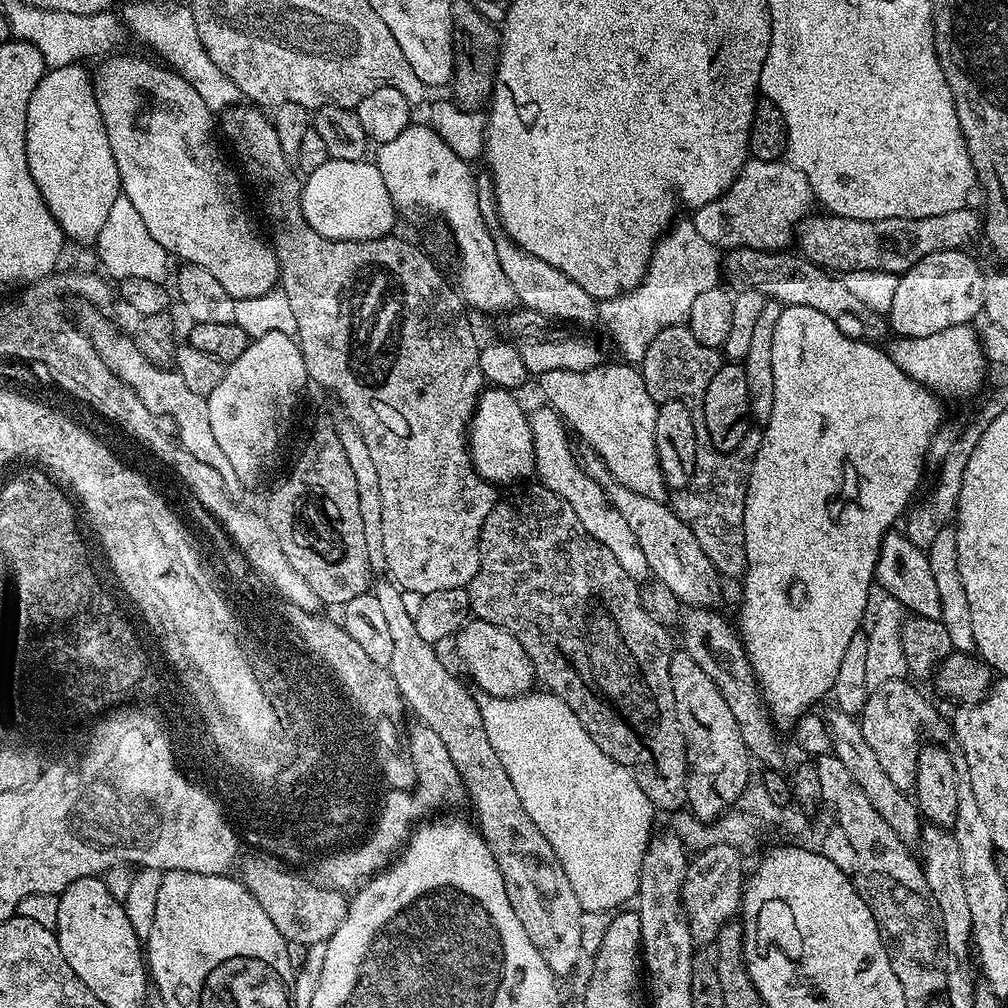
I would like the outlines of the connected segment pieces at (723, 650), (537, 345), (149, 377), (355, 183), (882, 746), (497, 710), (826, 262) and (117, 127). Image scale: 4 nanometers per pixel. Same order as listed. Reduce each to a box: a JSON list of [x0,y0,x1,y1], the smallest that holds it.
[[678,607,784,769],[519,219,721,582],[78,302,229,474],[302,159,398,240],[858,679,940,793],[480,690,654,912],[794,206,982,274],[94,54,280,300]]

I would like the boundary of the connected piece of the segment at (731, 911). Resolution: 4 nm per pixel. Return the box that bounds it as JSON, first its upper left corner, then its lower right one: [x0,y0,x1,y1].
[682,845,746,946]

